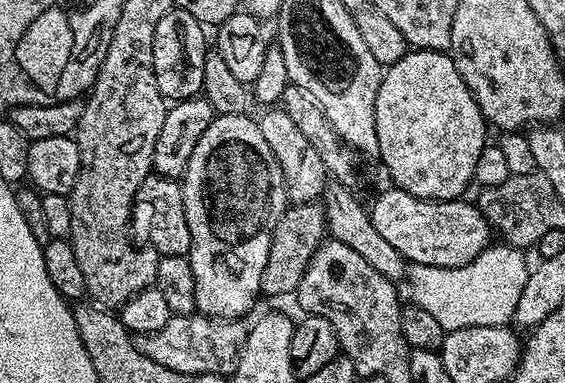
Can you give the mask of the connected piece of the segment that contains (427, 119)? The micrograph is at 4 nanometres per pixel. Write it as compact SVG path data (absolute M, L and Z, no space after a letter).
M412 48L402 56L402 60L387 67L383 71L378 100L374 104L374 120L378 128L378 158L384 161L395 189L405 190L415 198L435 198L437 202L447 202L459 199L468 182L470 186L474 164L478 164L478 156L486 144L486 123L451 53Z

